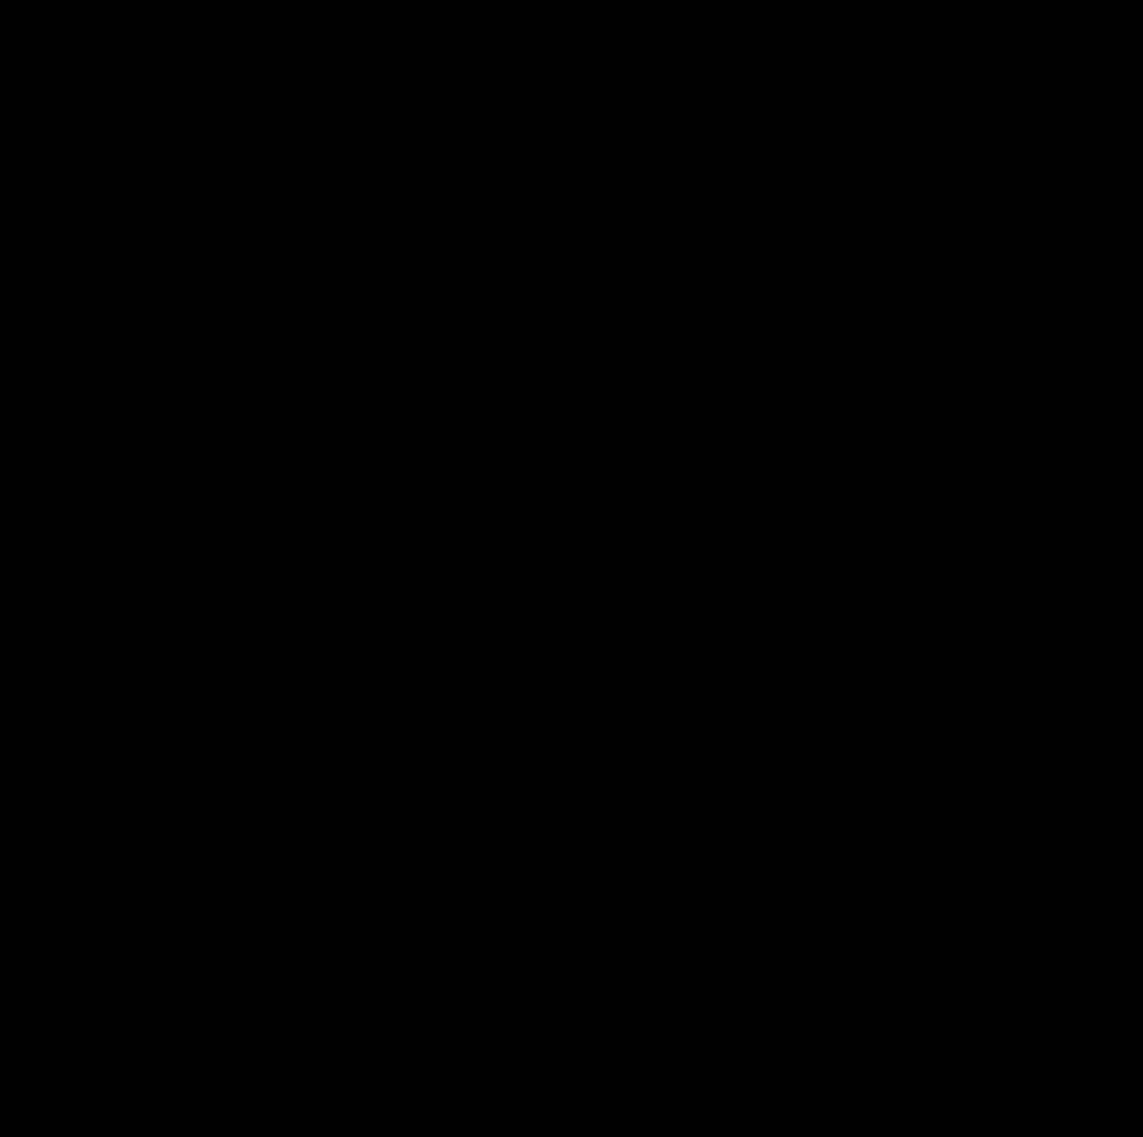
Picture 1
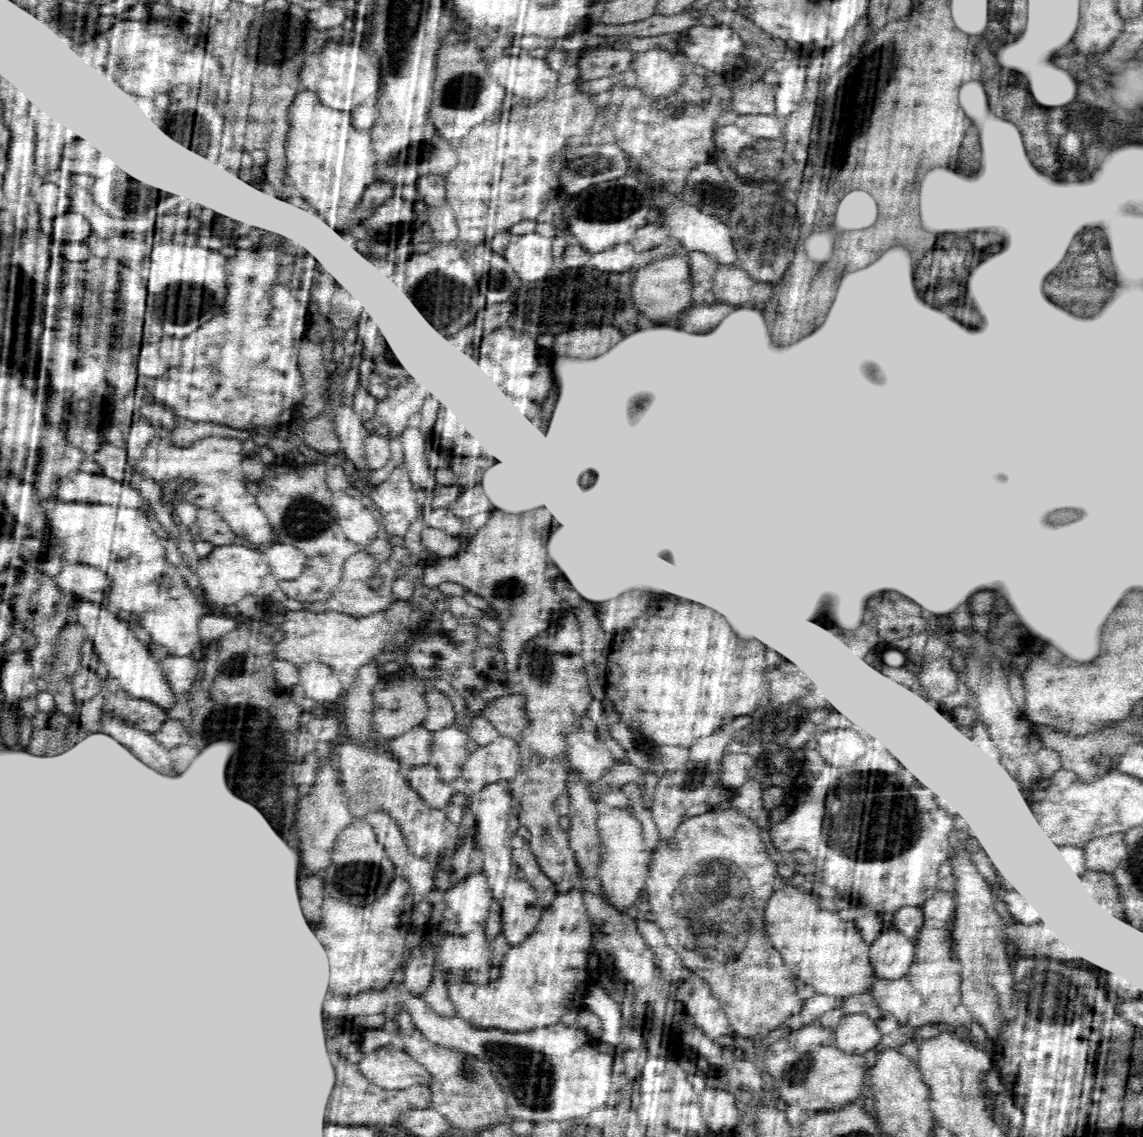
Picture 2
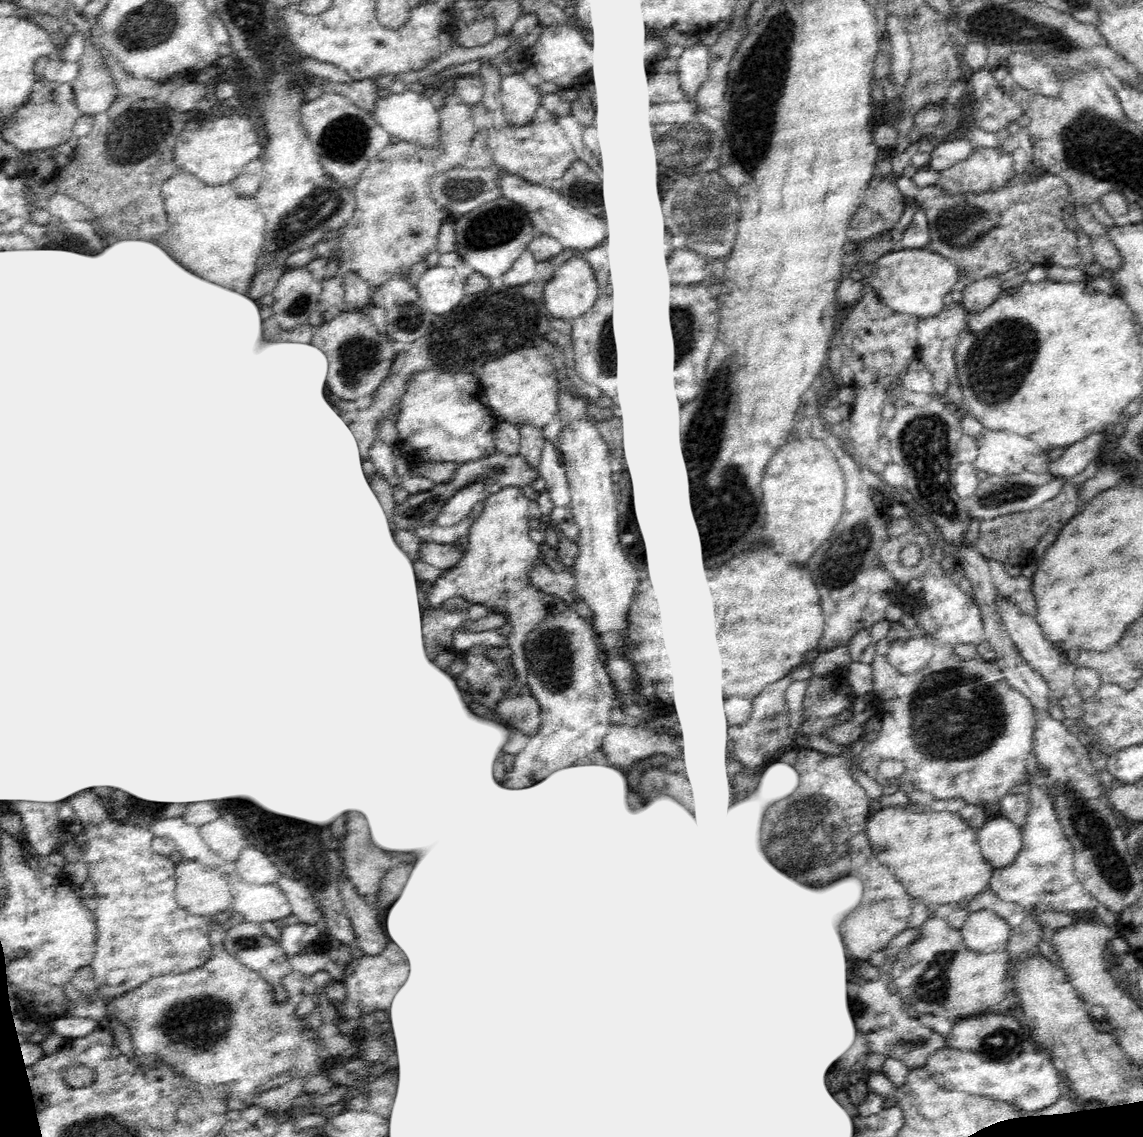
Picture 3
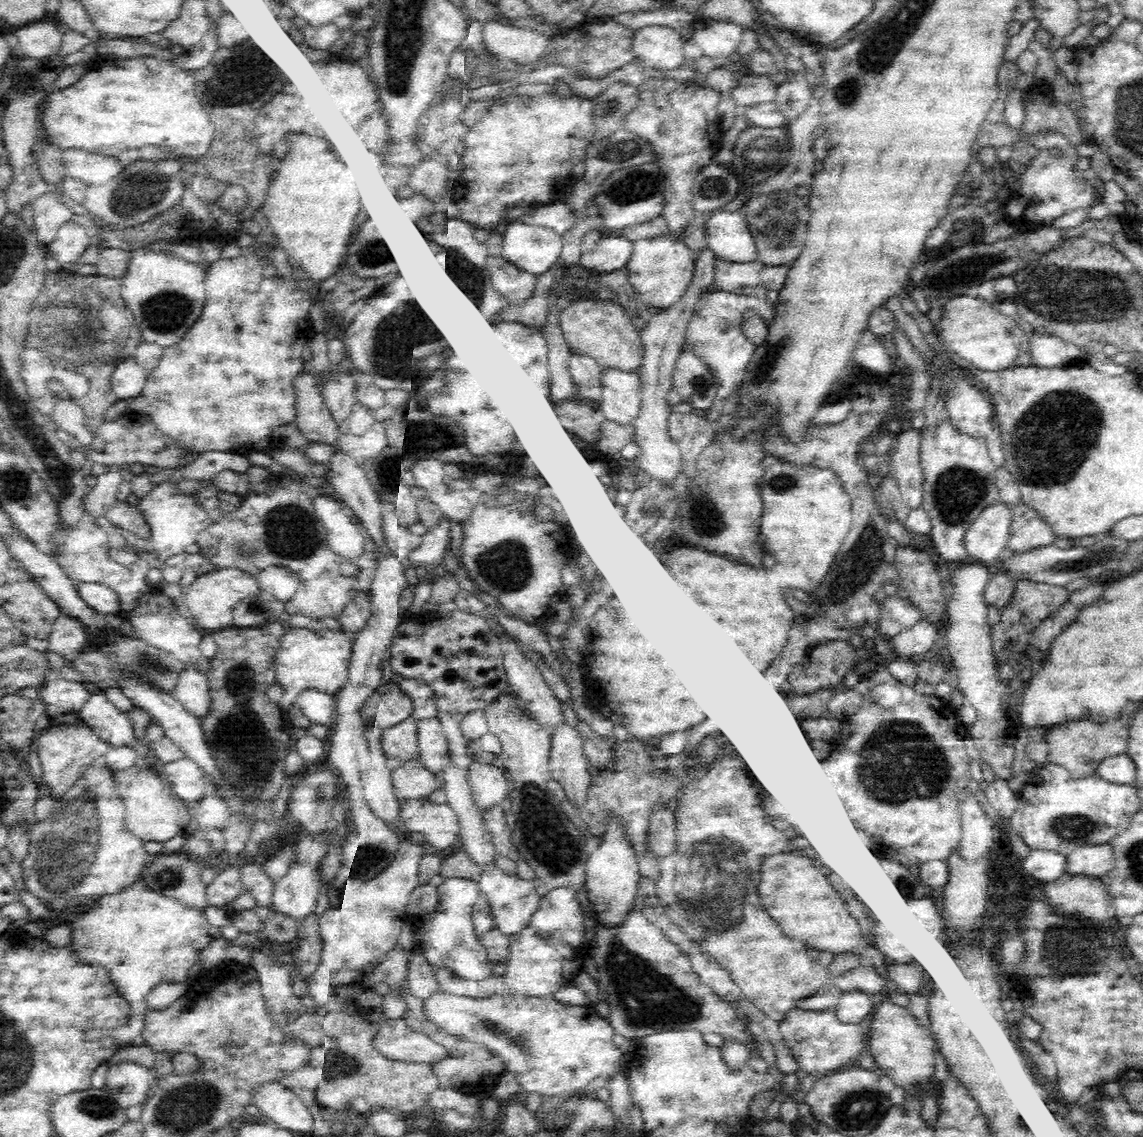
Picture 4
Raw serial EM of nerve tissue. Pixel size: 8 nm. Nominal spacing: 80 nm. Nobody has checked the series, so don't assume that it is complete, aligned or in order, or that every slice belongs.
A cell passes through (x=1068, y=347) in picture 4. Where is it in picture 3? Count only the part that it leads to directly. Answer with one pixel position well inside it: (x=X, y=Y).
(x=979, y=294)

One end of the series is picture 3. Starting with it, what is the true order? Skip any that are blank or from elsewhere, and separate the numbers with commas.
3, 2, 4

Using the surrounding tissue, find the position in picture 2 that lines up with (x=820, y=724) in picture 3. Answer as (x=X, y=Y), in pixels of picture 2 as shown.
(x=740, y=793)

